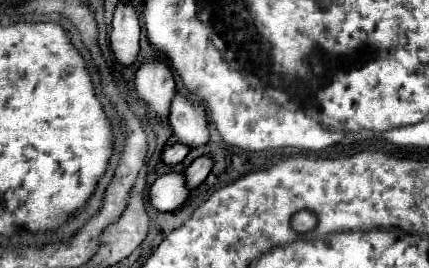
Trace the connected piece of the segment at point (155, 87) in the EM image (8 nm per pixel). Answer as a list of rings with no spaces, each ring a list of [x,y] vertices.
[[[163,59],[145,61],[135,75],[137,95],[163,119],[169,113],[169,103],[175,95],[175,79]]]

